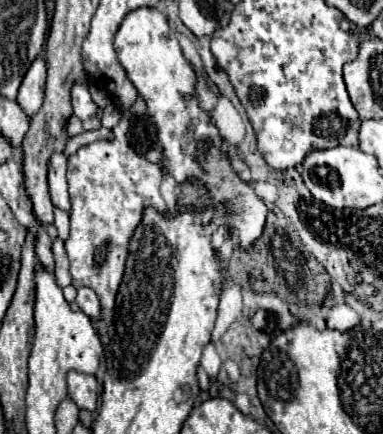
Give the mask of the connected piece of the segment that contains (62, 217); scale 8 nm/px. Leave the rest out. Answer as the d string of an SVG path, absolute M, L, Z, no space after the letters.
M54 207L54 225L58 229L58 237L62 241L66 241L66 237L68 237L68 213L58 209L58 207Z

